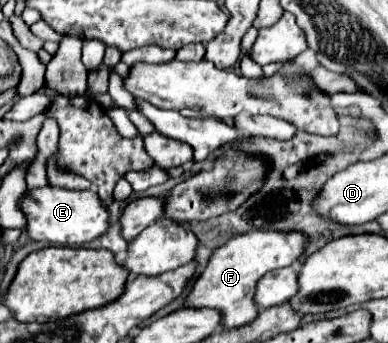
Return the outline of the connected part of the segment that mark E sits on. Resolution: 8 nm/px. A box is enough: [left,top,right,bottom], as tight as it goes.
[21,188,109,246]

